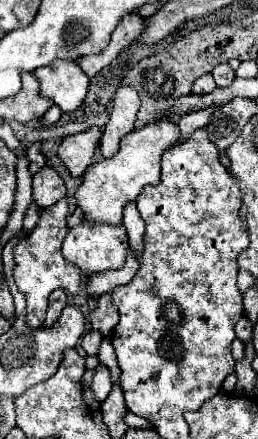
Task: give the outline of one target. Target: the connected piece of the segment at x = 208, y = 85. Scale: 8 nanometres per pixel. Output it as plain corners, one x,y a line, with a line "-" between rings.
204,74
204,76
200,76
200,78
194,82
192,94
210,94
210,92
214,92
216,88
218,88
218,86
214,84
212,74

